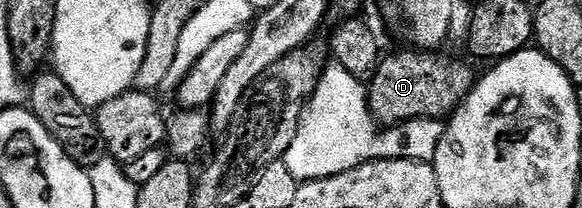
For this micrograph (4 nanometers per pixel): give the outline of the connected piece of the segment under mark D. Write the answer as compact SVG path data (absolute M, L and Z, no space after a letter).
M412 51L416 53L392 53L381 60L376 74L367 82L368 110L376 119L377 126L391 127L401 125L404 121L413 121L419 117L444 119L456 112L460 104L468 98L468 92L477 83L475 73L464 61L455 61L452 57L439 57L436 51Z

